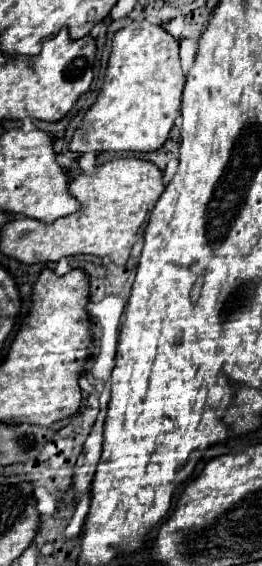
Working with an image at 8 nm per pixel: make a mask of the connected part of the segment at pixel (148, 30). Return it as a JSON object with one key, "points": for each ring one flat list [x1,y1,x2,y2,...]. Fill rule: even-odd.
{"points":[[144,20,144,22,132,22,120,28,112,40,112,54,108,58,108,68,106,68,102,90,96,102,86,112,82,124,74,132,68,144,70,152,78,152,78,154,96,152,98,154,98,152,154,152,158,150,166,142,168,132,172,130,174,120,180,112,182,88,184,88,184,74,180,68,178,42,162,26,154,26]]}

